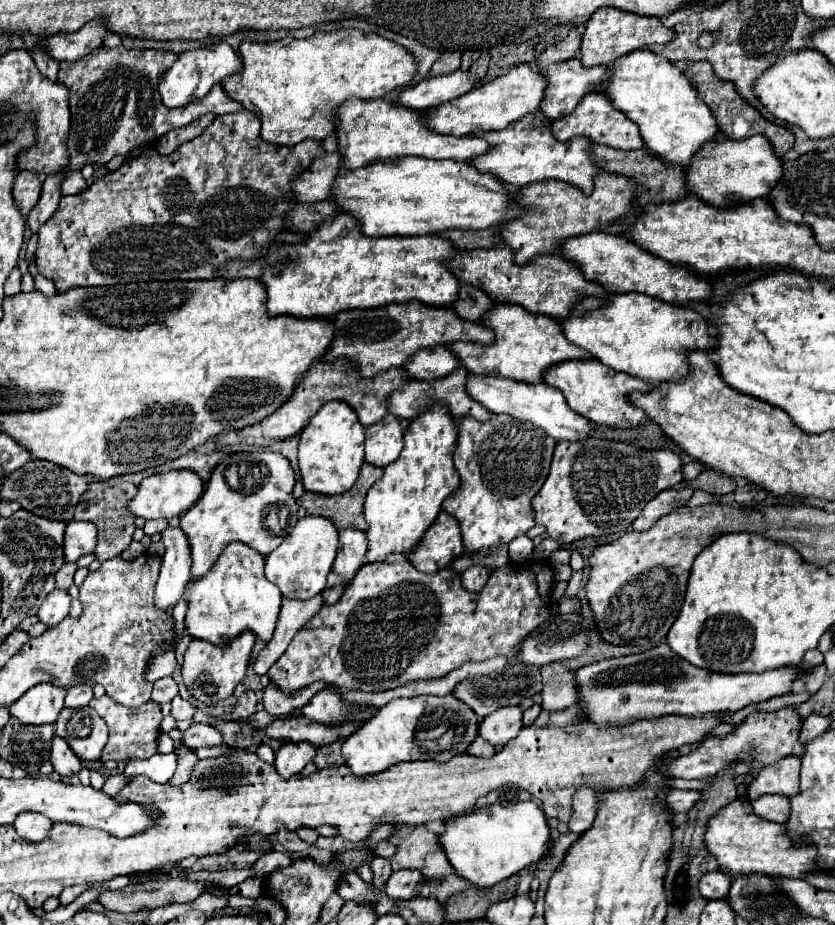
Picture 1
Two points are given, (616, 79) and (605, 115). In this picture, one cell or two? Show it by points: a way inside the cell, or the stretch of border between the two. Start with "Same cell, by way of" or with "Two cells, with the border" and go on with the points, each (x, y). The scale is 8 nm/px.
Two cells, with the border (596, 91), (605, 96), (605, 98), (608, 98), (616, 111), (622, 112), (622, 115), (626, 116)

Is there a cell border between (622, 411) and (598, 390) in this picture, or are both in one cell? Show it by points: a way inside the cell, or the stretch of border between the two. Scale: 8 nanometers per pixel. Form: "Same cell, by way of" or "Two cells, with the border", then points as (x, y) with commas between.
Same cell, by way of (609, 403)

